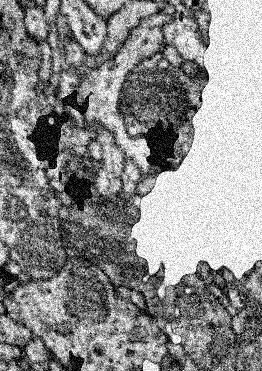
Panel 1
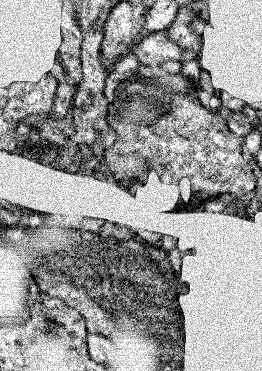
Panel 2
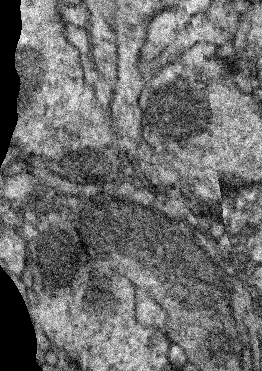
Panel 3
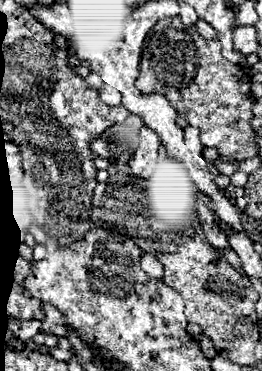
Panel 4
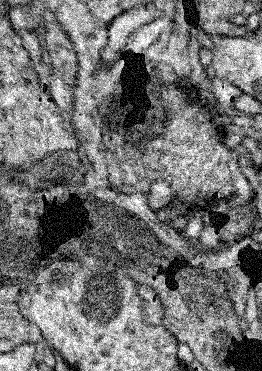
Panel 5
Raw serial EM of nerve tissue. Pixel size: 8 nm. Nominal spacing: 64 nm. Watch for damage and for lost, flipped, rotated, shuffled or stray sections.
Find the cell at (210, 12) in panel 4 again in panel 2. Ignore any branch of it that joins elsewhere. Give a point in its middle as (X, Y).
(157, 48)

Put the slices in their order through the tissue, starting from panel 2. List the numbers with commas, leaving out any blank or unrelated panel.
2, 3, 5, 1, 4

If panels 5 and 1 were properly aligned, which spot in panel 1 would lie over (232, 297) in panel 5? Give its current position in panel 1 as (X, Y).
(214, 292)

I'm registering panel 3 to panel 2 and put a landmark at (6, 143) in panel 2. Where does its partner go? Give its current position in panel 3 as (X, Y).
(46, 148)

